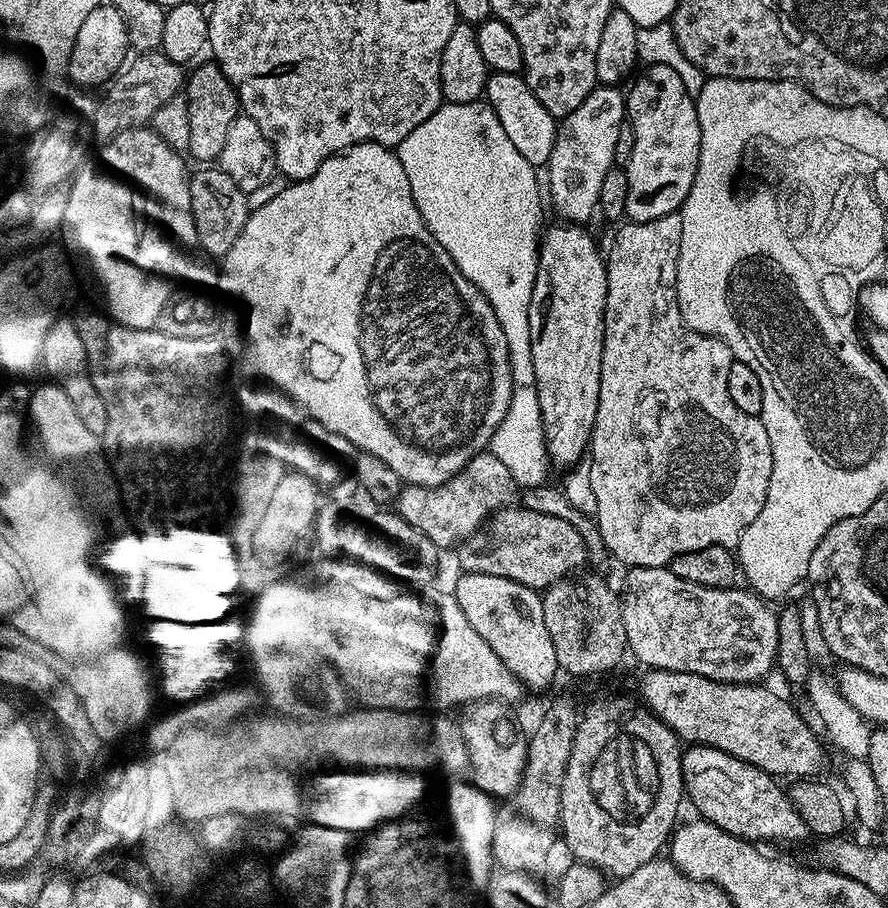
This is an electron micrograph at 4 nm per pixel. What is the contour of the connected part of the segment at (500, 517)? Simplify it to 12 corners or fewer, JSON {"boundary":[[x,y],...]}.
{"boundary":[[520,507],[459,545],[464,572],[537,590],[579,573],[583,534]]}

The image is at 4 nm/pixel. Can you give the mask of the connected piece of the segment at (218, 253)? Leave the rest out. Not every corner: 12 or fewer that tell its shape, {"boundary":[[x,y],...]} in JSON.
{"boundary":[[218,166],[190,176],[198,242],[223,258],[248,221],[248,193]]}

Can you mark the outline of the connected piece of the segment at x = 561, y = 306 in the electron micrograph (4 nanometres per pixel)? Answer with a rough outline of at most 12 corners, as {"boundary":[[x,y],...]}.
{"boundary":[[579,223],[540,238],[528,317],[547,456],[592,443],[605,253]]}

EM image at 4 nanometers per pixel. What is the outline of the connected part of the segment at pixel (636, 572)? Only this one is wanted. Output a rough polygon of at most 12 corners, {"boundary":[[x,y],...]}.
{"boundary":[[628,568],[628,652],[754,684],[777,613],[744,586]]}

